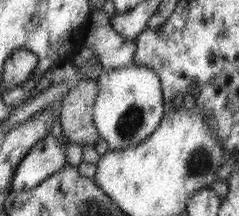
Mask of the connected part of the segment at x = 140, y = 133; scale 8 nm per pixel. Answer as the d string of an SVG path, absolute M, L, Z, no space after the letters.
M132 64L115 70L105 69L97 81L100 92L94 107L94 121L111 150L141 145L157 131L170 110L159 74L147 66Z

